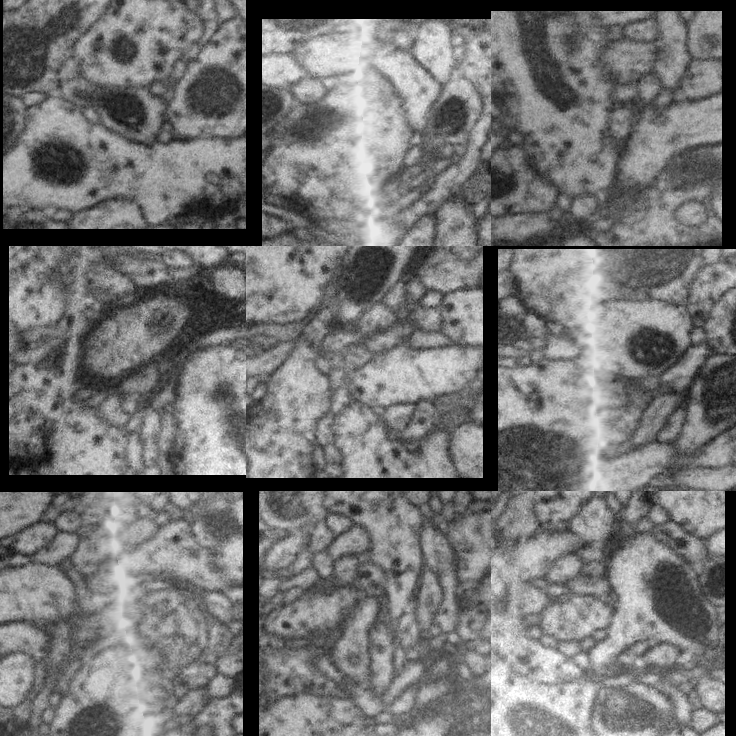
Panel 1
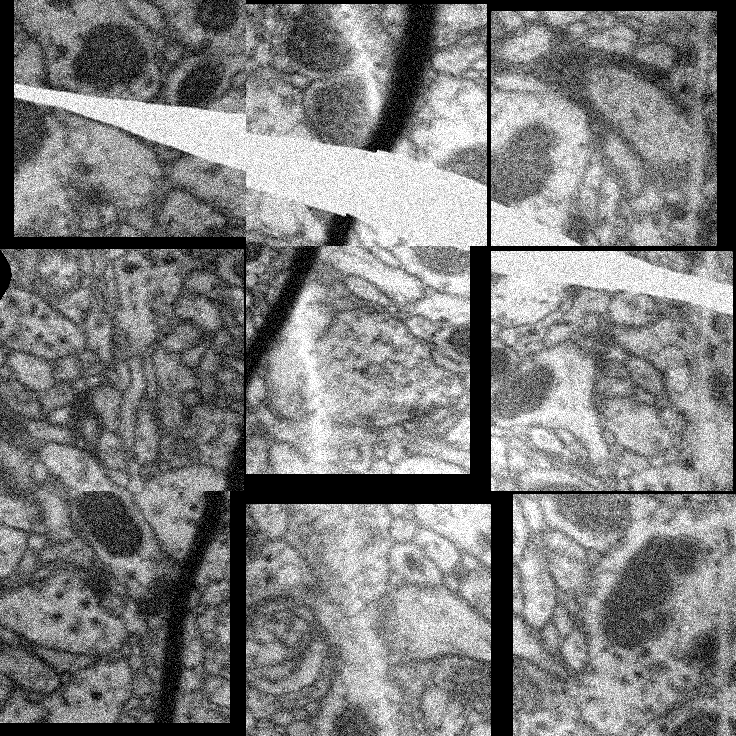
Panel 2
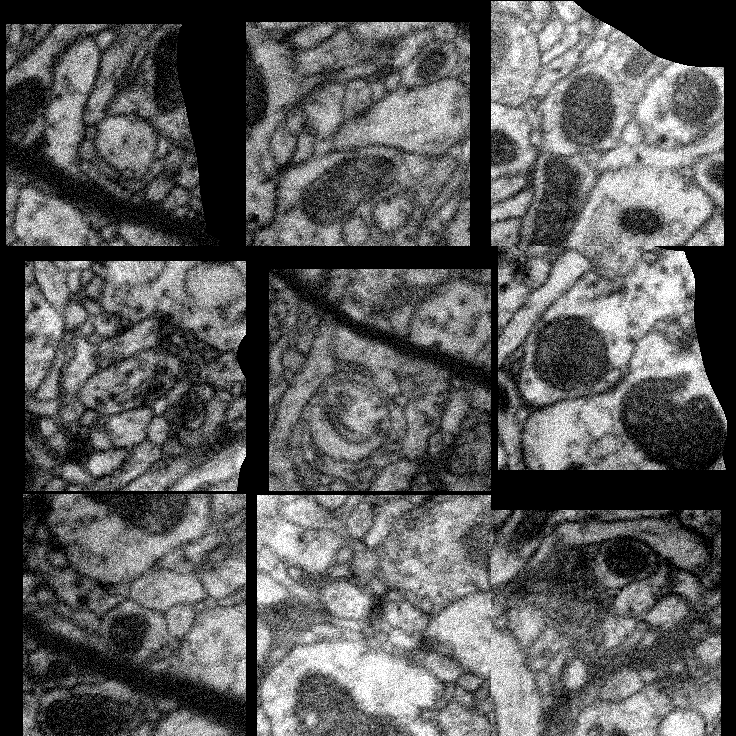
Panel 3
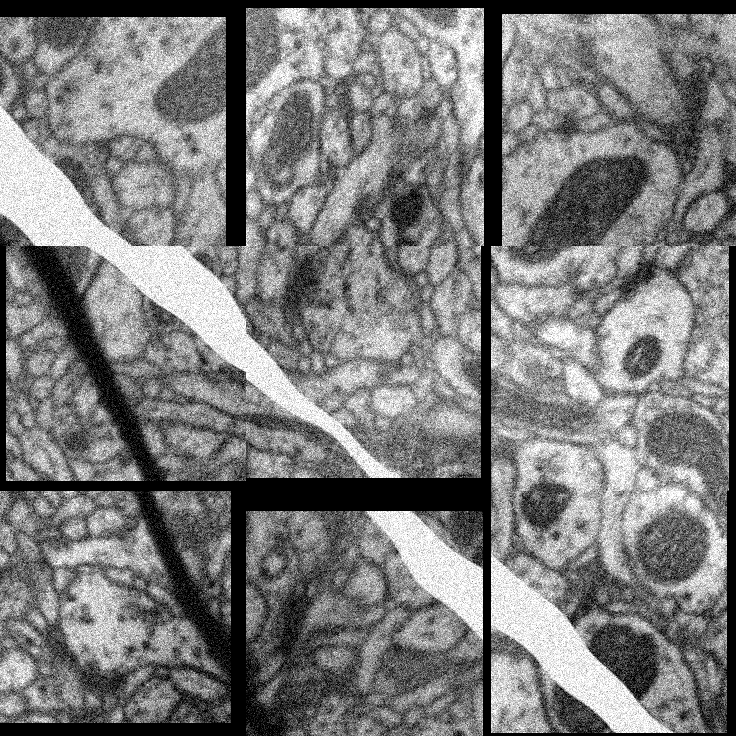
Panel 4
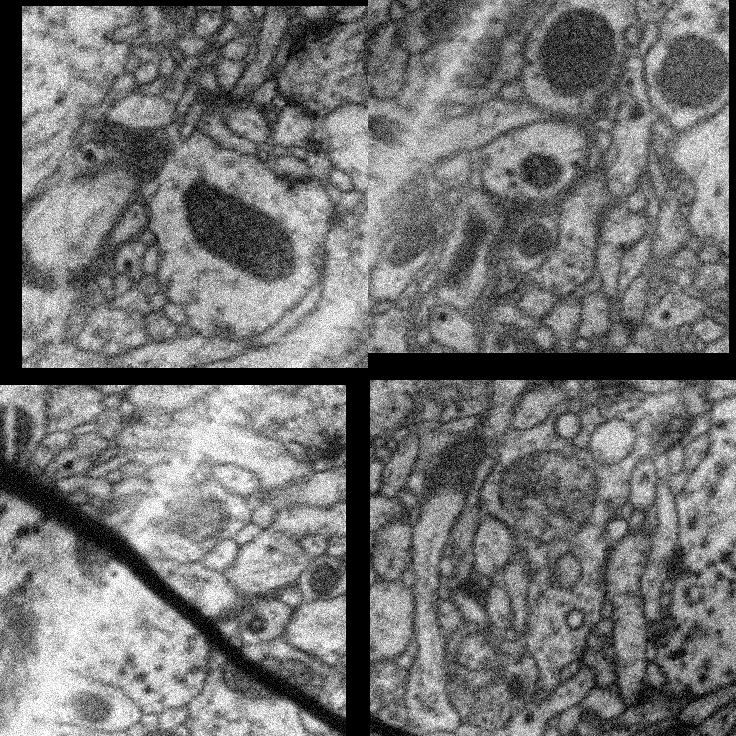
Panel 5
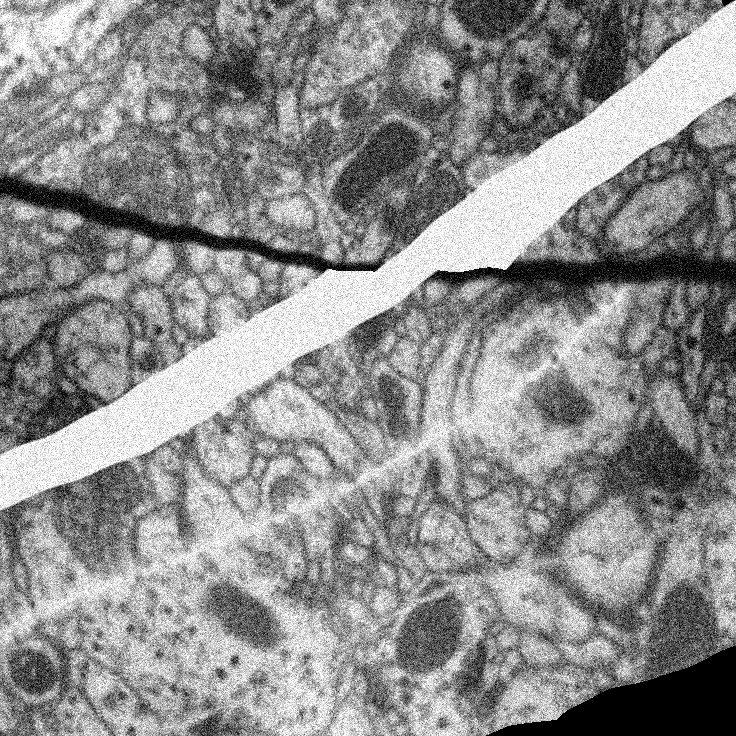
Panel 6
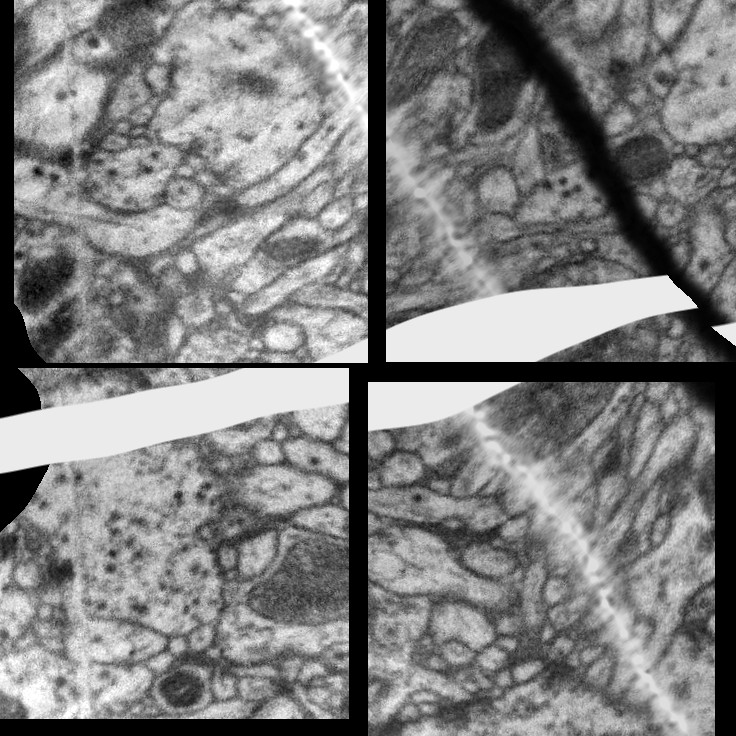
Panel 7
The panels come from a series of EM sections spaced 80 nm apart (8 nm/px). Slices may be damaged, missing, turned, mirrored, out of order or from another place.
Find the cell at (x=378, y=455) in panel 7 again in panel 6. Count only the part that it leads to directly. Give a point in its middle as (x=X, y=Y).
(x=228, y=317)

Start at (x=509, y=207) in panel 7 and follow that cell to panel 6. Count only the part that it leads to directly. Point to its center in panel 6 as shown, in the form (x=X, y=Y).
(x=293, y=210)

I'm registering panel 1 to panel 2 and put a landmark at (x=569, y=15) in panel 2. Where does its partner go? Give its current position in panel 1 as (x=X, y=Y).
(x=203, y=257)

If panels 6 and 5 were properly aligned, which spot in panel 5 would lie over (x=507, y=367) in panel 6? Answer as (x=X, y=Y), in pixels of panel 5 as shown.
(x=268, y=277)

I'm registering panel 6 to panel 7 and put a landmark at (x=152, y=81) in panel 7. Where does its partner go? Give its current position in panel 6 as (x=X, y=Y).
(x=587, y=467)

